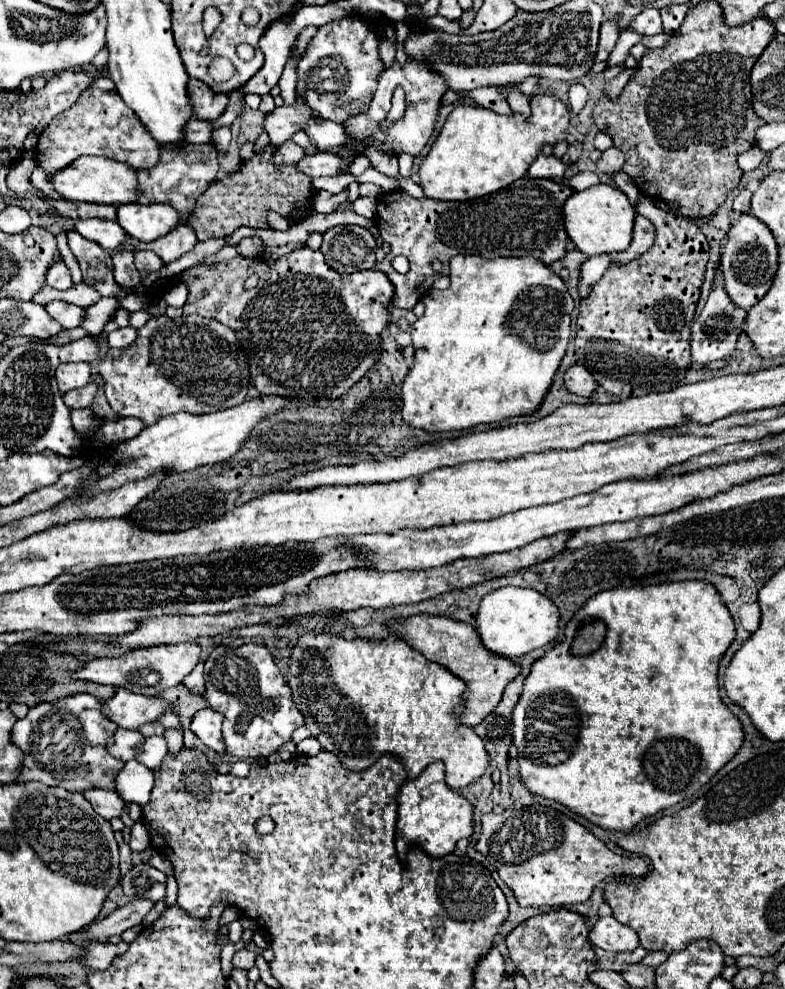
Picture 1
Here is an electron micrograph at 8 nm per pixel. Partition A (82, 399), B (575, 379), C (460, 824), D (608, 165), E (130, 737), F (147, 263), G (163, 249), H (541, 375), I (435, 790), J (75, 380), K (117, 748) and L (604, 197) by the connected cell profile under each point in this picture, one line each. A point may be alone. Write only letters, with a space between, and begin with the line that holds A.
A
B
C I
D
E K
F
G
H
J
L

